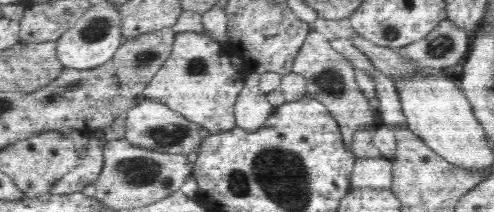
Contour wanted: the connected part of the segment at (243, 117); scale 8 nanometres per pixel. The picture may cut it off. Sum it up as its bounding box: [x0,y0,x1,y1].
[234,72,272,131]

